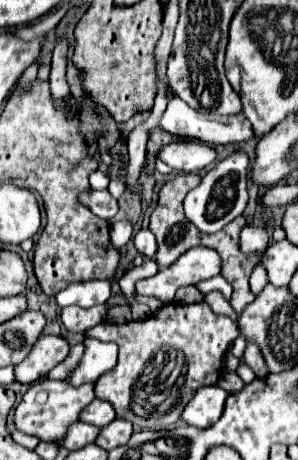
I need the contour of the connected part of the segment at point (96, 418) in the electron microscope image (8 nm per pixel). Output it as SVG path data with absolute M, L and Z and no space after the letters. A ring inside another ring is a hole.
M94 399L88 407L86 407L86 421L90 423L96 423L96 427L106 427L110 421L116 419L116 413L112 409L112 405L108 401L102 401L102 399ZM90 411L94 411L92 419L88 417Z

